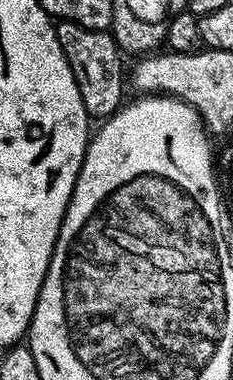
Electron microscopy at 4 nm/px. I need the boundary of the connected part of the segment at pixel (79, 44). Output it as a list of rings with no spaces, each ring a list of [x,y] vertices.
[[[59,21],[56,29],[58,31],[58,39],[60,40],[60,48],[64,52],[64,56],[68,60],[68,68],[72,68],[72,76],[76,76],[76,88],[80,88],[80,100],[84,100],[84,108],[90,113],[91,119],[105,120],[110,118],[123,105],[124,97],[122,98],[122,89],[127,89],[128,78],[124,73],[124,66],[122,70],[122,58],[124,59],[123,51],[119,50],[118,42],[115,40],[113,33],[110,30],[93,30],[92,28],[84,28],[75,22]]]

